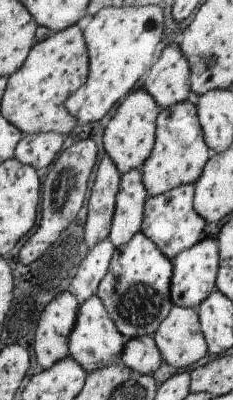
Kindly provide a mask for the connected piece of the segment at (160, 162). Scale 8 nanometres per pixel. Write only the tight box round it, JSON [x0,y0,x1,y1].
[139,99,212,197]

